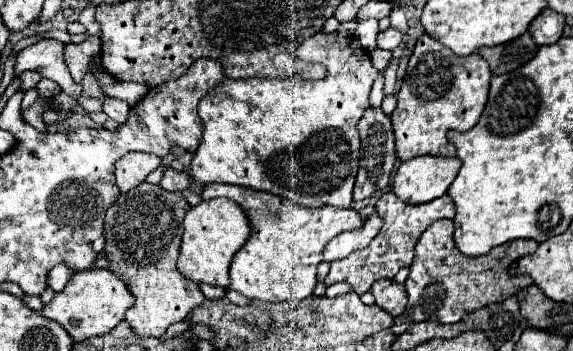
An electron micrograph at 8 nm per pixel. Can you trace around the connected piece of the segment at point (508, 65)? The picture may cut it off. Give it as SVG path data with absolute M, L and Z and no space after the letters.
M525 32L523 36L519 36L507 44L479 48L479 54L489 62L493 74L505 74L505 72L511 72L511 70L527 64L529 60L533 60L537 50L539 50L539 46L531 38L531 34Z

